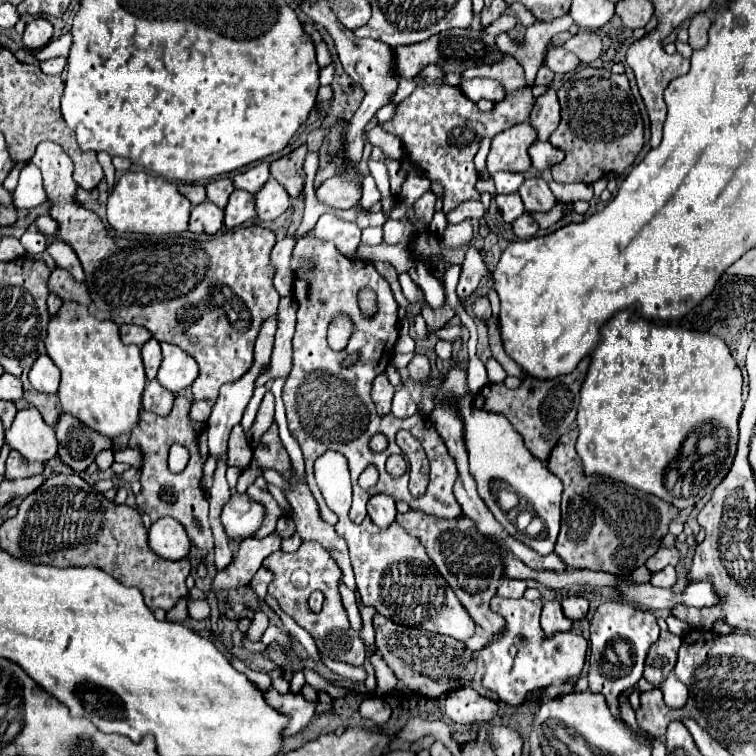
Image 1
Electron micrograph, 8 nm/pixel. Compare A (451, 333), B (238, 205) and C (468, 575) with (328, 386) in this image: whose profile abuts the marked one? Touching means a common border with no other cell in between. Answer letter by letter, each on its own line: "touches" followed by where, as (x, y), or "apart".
A: apart
B: apart
C: touches (433, 515)

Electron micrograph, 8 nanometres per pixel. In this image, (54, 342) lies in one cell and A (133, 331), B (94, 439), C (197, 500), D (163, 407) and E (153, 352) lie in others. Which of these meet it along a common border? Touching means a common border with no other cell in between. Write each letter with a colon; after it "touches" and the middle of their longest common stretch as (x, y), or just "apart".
A: touches (123, 341)
B: touches (88, 426)
C: touches (137, 423)
D: touches (141, 394)
E: touches (142, 363)

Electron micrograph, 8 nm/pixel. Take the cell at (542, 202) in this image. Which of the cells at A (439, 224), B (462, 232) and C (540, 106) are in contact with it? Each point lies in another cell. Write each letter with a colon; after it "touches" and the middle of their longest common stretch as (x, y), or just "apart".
A: apart
B: apart
C: apart

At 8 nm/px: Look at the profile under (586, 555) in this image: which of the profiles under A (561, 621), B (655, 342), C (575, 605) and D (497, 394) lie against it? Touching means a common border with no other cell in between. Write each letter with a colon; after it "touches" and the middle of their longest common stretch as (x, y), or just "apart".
A: apart
B: touches (596, 473)
C: apart
D: touches (557, 443)

